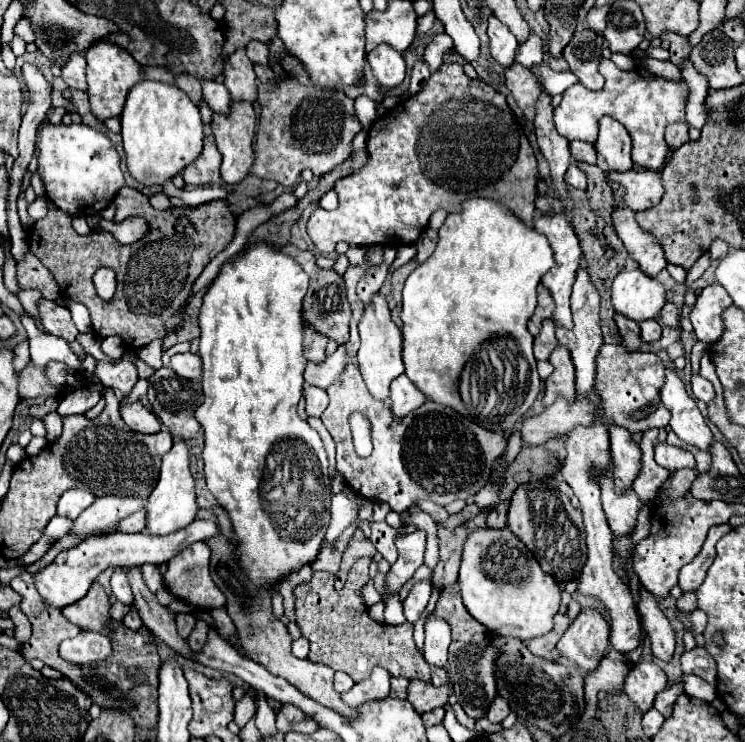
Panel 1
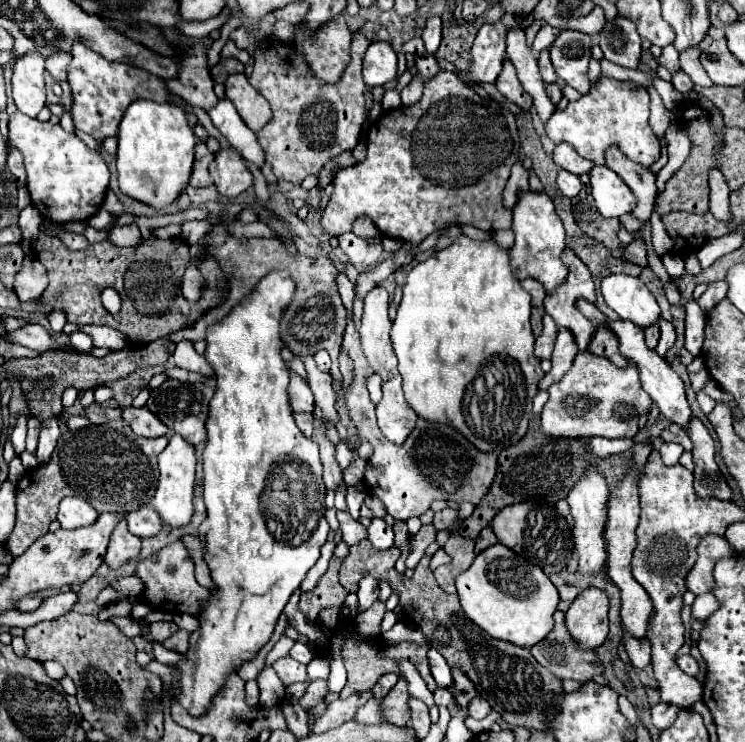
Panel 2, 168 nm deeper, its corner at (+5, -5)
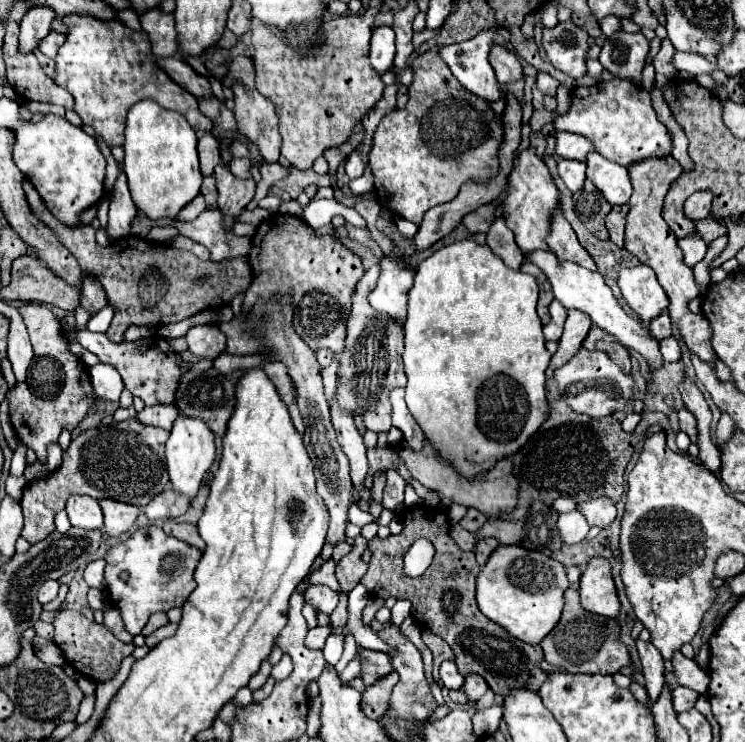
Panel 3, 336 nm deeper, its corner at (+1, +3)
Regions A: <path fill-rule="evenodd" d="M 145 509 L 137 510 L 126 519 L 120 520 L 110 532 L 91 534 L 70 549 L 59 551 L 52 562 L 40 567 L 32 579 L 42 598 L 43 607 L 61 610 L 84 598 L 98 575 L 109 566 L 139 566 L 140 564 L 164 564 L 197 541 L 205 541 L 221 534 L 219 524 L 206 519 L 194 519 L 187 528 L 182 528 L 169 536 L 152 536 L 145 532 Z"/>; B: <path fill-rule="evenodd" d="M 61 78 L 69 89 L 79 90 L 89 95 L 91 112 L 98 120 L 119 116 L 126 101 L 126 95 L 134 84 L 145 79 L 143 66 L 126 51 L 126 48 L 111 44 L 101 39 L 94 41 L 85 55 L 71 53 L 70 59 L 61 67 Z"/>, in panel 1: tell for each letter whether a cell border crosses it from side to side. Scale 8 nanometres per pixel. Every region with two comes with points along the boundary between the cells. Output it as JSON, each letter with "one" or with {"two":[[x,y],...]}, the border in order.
{"A":{"two":[[110,531],[126,533],[144,531]]},"B":{"two":[[84,55],[85,74],[87,92]]}}

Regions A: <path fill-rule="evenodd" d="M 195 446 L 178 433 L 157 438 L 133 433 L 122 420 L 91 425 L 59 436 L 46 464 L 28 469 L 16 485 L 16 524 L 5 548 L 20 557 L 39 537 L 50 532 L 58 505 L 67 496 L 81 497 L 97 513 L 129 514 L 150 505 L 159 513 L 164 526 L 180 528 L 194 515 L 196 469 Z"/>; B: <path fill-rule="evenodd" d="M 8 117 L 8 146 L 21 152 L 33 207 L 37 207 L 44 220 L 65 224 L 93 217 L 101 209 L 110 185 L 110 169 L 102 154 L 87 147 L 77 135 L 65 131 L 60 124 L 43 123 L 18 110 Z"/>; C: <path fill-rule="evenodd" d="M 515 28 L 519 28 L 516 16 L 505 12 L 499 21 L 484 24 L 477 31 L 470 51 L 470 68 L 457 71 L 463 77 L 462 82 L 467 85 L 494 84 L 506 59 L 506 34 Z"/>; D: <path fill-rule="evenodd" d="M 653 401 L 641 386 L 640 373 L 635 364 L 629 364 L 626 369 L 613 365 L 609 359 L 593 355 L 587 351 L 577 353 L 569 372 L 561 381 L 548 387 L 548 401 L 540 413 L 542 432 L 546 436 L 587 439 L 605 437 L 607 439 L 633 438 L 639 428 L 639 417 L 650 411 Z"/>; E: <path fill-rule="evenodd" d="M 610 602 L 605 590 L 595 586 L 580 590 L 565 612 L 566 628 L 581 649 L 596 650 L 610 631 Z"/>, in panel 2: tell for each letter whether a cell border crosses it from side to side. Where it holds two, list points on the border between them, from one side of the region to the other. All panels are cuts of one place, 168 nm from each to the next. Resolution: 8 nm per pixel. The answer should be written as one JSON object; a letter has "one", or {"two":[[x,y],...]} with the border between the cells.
{"A":{"two":[[169,436],[168,442],[157,456],[157,483],[150,504]]},"B":"one","C":"one","D":"one","E":"one"}

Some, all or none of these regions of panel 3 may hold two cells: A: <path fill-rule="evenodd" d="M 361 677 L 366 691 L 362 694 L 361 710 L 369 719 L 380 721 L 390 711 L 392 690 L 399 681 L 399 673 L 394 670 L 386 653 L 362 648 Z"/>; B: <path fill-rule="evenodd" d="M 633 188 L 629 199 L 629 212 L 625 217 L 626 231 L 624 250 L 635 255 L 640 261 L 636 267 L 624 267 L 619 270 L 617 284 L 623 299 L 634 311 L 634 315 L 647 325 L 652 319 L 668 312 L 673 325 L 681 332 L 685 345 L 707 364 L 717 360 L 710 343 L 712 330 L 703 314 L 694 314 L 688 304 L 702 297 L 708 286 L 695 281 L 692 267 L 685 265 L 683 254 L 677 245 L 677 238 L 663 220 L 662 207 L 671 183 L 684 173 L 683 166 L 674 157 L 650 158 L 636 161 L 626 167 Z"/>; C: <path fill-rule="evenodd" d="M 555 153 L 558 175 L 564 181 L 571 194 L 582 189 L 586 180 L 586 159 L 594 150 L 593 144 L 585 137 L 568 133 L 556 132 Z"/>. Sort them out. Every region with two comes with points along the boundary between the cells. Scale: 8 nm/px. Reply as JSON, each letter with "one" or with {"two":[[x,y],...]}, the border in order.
{"A":{"two":[[393,670],[379,678],[366,687]]},"B":{"two":[[641,264],[646,264],[655,274],[668,299],[667,310]]},"C":{"two":[[557,159],[560,157],[585,162]]}}

